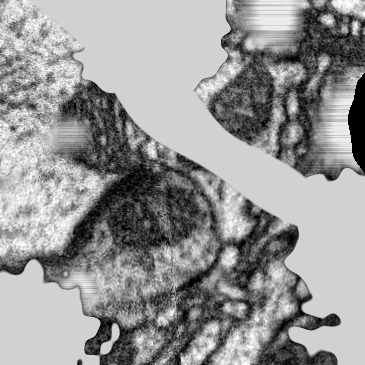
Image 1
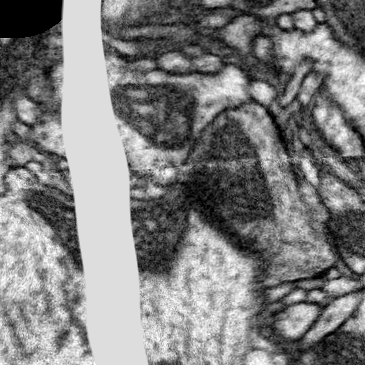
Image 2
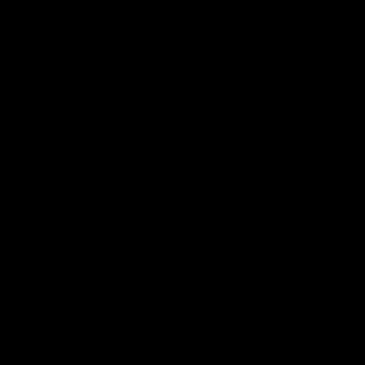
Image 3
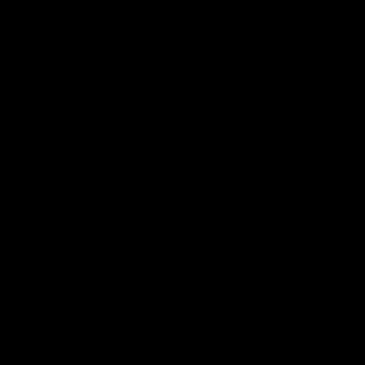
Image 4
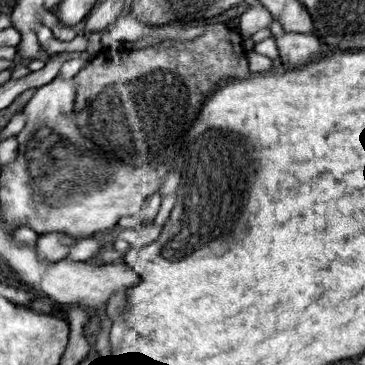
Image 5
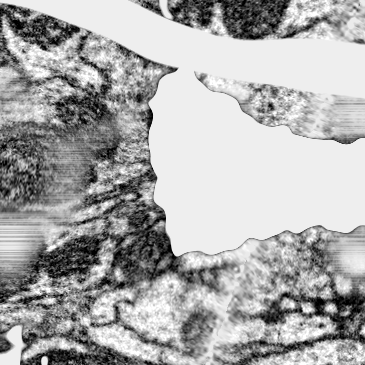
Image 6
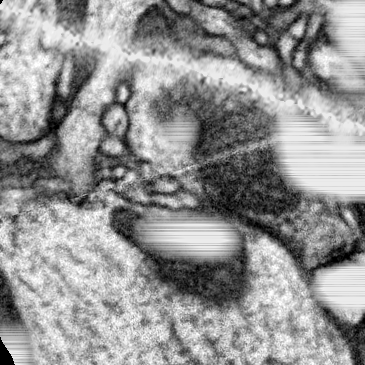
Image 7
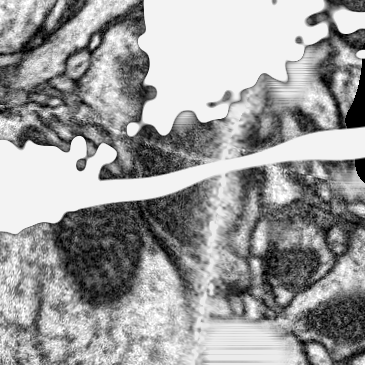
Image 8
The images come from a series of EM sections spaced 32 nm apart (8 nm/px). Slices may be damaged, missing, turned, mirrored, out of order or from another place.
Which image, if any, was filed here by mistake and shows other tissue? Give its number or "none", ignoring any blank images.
6

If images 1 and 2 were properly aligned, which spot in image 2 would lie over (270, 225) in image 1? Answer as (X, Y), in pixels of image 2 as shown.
(238, 52)

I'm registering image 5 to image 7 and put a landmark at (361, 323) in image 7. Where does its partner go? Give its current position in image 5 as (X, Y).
(320, 40)

